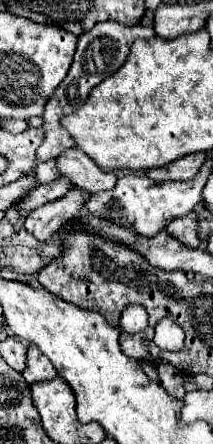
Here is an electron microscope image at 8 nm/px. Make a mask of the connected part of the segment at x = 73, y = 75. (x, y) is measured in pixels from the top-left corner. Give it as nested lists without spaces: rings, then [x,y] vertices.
[[[102,21],[100,25],[96,25],[94,29],[90,29],[88,33],[78,37],[78,47],[74,53],[74,61],[72,67],[68,71],[68,75],[64,77],[64,81],[60,83],[60,87],[56,87],[54,95],[48,99],[46,103],[46,111],[44,111],[44,129],[46,129],[46,139],[40,145],[40,149],[36,151],[37,163],[46,162],[48,159],[58,157],[60,153],[68,151],[74,147],[74,139],[70,137],[70,133],[60,125],[60,119],[68,113],[74,113],[78,107],[84,105],[84,101],[88,99],[90,91],[102,83],[106,77],[110,77],[112,73],[116,73],[122,63],[126,61],[128,53],[130,53],[130,45],[138,39],[152,39],[156,33],[152,27],[144,27],[144,25],[136,25],[136,27],[128,27],[128,25],[120,25],[116,21]]]

